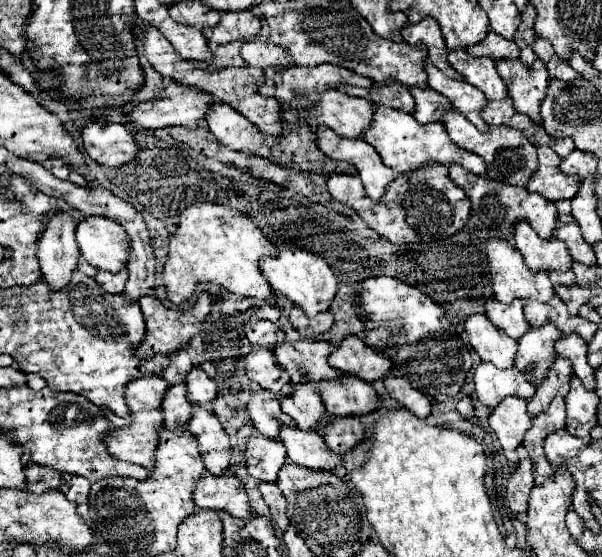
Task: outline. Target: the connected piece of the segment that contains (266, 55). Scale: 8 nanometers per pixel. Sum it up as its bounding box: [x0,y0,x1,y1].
[240,40,294,68]

